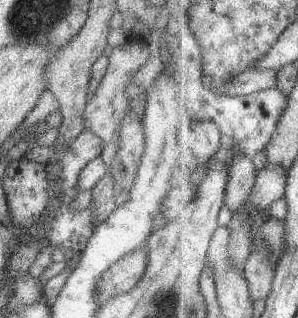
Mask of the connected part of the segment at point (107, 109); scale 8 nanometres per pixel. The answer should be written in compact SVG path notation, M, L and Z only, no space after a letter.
M129 38L123 44L112 47L107 55L107 69L97 84L95 92L86 98L82 111L82 126L84 130L96 135L104 144L116 143L118 127L123 114L129 110L129 97L124 93L125 86L131 82L134 73L147 61L148 46L141 41Z

